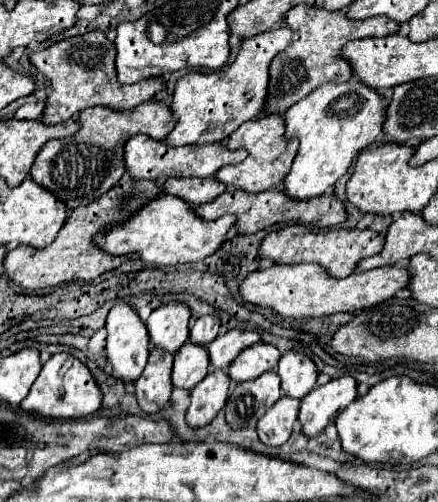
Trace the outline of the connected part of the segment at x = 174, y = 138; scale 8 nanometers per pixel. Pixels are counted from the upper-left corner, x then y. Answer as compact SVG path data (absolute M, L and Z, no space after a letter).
M271 28L269 32L247 38L241 44L241 50L233 64L217 72L191 72L177 80L173 92L171 110L175 116L181 116L173 132L165 138L169 146L185 144L205 144L205 142L223 142L229 138L243 122L249 122L265 114L265 98L269 86L269 64L271 60L285 50L297 32L291 28Z

